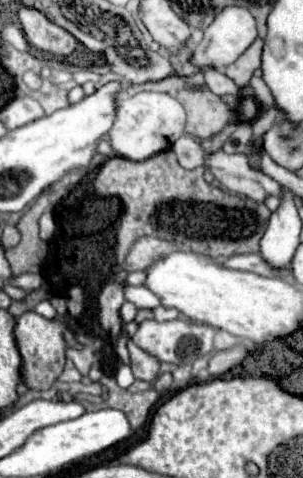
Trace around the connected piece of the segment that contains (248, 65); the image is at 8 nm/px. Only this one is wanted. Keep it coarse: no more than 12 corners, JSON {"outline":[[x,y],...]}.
{"outline":[[263,39],[223,73],[241,89],[261,65]]}

